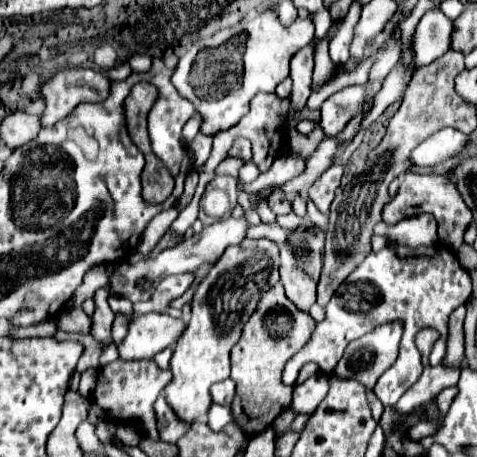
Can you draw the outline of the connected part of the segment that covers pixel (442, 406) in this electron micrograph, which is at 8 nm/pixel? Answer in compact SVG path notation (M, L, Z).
M445 388L439 396L437 396L437 408L439 408L439 422L443 422L449 406L451 406L451 400L455 398L457 394L457 388Z

